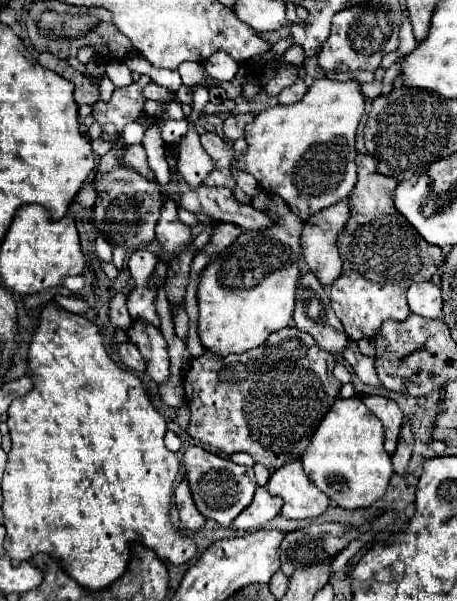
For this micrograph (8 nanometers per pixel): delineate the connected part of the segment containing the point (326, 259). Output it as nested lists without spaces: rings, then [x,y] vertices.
[[[348,199],[318,211],[304,223],[302,255],[306,267],[322,285],[332,285],[342,273],[342,261],[336,249],[336,235],[348,219]]]

